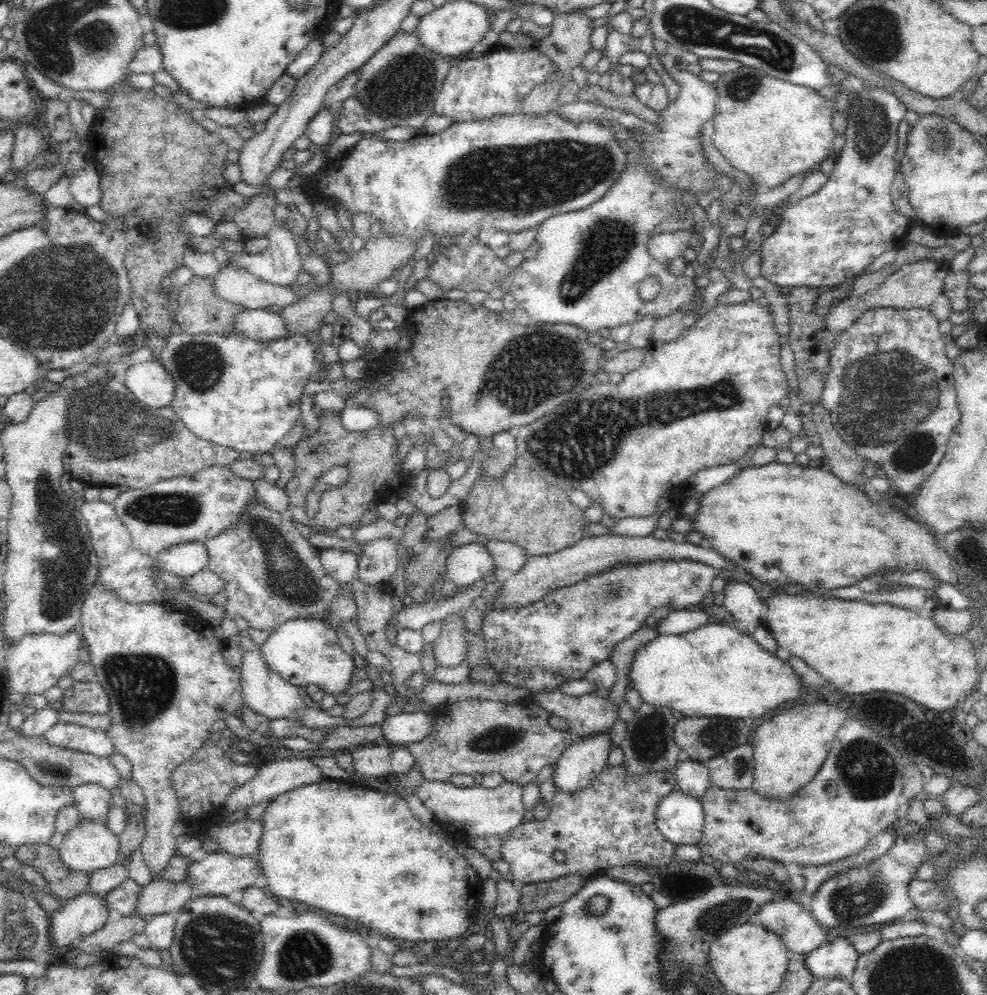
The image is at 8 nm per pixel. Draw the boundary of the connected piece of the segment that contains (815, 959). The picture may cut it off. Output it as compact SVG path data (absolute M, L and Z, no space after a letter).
M840 932L834 942L824 943L805 955L804 965L812 973L812 978L844 979L854 972L858 958L848 933Z

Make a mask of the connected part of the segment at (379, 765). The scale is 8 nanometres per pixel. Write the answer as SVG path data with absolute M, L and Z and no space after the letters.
M366 744L355 748L351 753L352 765L357 774L370 777L382 777L392 773L390 764L391 746Z

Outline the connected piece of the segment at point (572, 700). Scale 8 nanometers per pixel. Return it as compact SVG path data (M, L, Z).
M558 691L532 693L530 701L542 706L551 715L564 719L568 725L568 732L574 740L608 735L619 720L618 705L610 704L608 698L592 696L570 697Z

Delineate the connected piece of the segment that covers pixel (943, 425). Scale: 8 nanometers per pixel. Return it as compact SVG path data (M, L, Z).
M872 308L867 312L861 313L858 319L848 328L839 332L834 348L830 350L828 358L828 374L824 376L824 388L822 388L822 396L818 404L822 409L828 410L830 413L830 421L834 430L841 436L849 447L852 447L862 459L866 460L870 467L876 468L883 476L892 480L898 486L899 492L911 493L918 492L920 484L926 480L934 469L940 464L944 454L947 452L947 444L950 440L955 426L961 421L961 412L958 408L955 378L954 378L954 363L946 355L945 335L938 331L939 321L935 318L935 314L926 308Z

